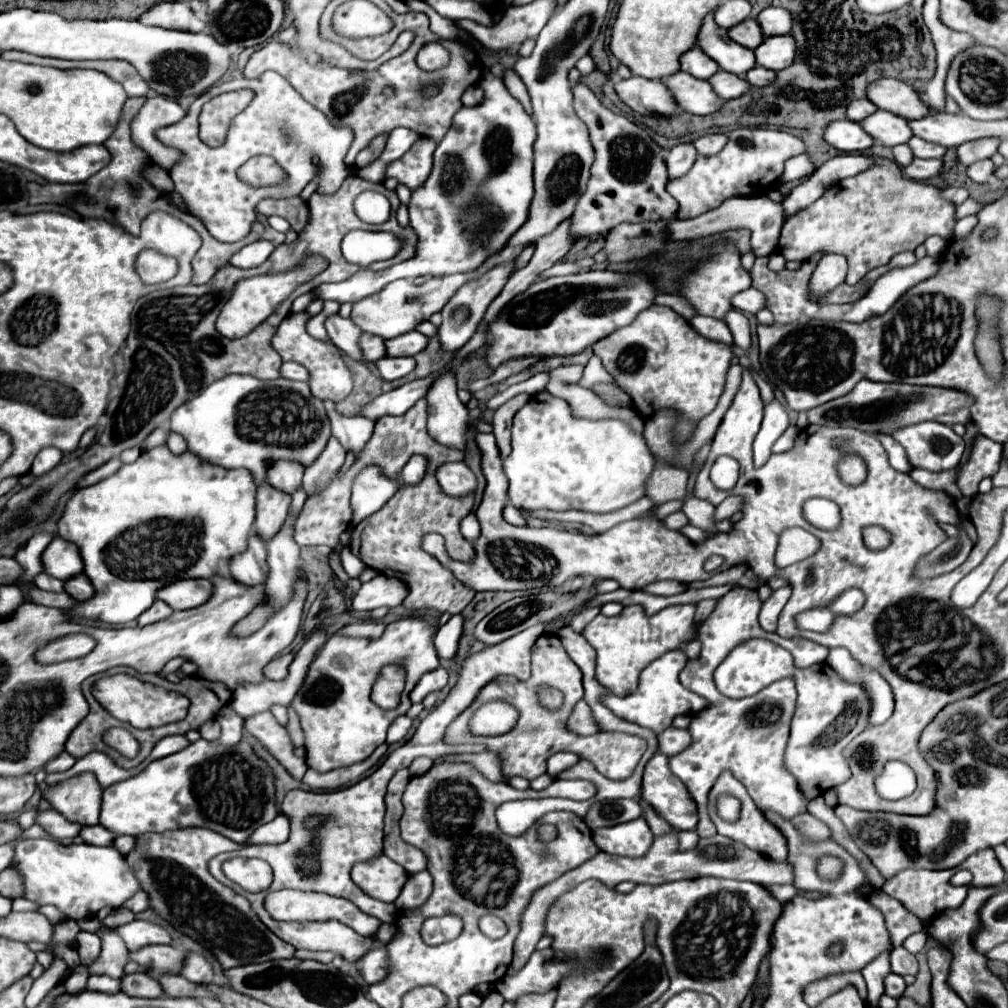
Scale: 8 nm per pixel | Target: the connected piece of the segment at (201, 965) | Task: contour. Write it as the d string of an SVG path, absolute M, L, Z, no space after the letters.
M186 951L186 959L182 963L182 971L180 977L192 981L192 983L212 983L212 965L206 961L206 957L202 957L200 953L194 951Z

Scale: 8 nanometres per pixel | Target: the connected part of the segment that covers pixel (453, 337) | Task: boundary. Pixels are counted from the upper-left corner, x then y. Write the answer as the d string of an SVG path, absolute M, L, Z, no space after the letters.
M514 261L510 263L504 263L504 265L498 265L494 269L490 269L488 273L484 273L480 279L476 281L470 281L468 285L462 287L462 291L458 291L446 305L446 309L442 309L442 325L438 329L438 339L440 339L440 349L444 351L458 351L478 329L488 305L496 299L496 295L502 291L502 287L506 285L508 277L512 275L514 271Z

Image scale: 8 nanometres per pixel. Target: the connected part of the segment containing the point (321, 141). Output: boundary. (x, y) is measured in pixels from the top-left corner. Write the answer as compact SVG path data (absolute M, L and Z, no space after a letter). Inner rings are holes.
M268 71L260 79L232 79L222 85L210 87L206 93L202 93L190 107L188 115L170 127L164 127L156 133L160 141L164 141L170 147L176 147L184 153L182 161L170 171L170 177L174 181L174 189L180 189L180 197L188 199L188 211L194 215L202 215L204 227L210 231L220 242L233 243L244 239L250 233L250 225L256 221L256 203L266 197L292 197L298 195L318 173L318 167L312 163L312 157L318 155L322 171L320 171L320 193L334 193L342 181L348 177L348 167L344 163L346 151L352 145L352 131L344 127L334 127L322 111L316 107L310 107L296 91L282 79L278 73ZM238 89L250 89L254 91L254 99L250 105L238 113L230 125L226 143L218 149L208 147L198 137L198 115L206 101L212 97L226 93L226 91L238 91ZM256 155L270 155L274 161L284 169L286 179L282 183L274 183L268 187L252 187L238 177L238 169L242 163L246 163L250 157Z

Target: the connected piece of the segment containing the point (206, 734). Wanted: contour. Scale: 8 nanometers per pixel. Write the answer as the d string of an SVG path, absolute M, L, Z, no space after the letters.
M216 719L212 721L206 721L202 727L200 727L200 733L204 739L210 739L210 741L216 741L218 735L220 735L220 723Z

